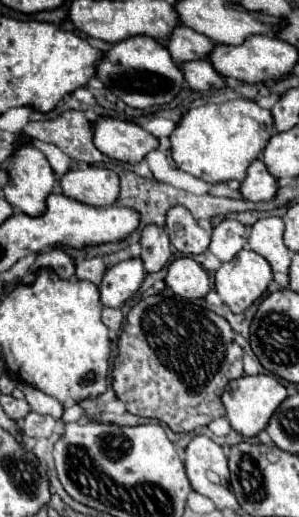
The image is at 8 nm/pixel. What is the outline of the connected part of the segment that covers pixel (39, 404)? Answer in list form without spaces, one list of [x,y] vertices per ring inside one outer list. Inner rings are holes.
[[[19,383],[17,389],[21,389],[25,393],[25,401],[29,403],[31,411],[35,411],[39,415],[51,415],[55,419],[61,419],[63,405],[57,399],[41,393],[39,389],[35,389],[33,385],[27,385],[27,383]]]

